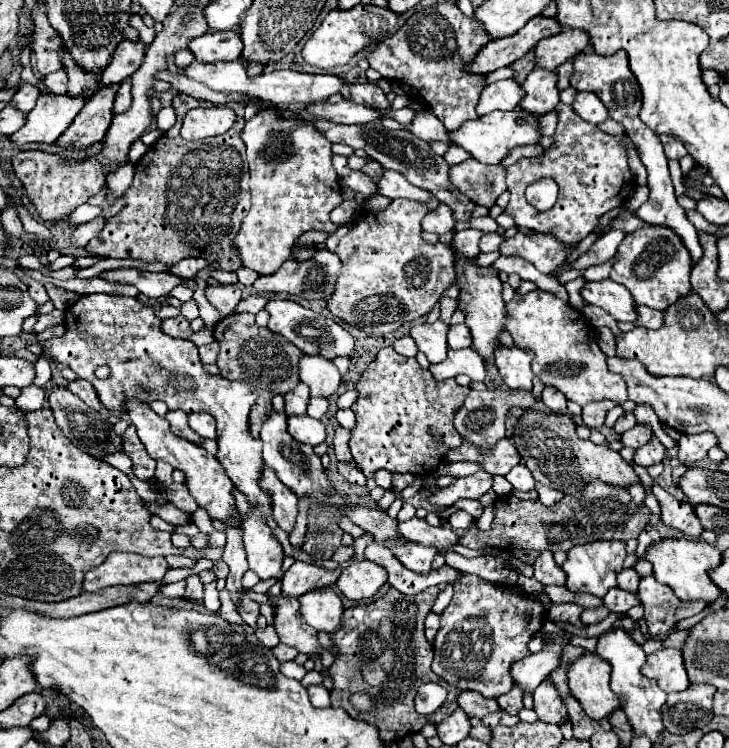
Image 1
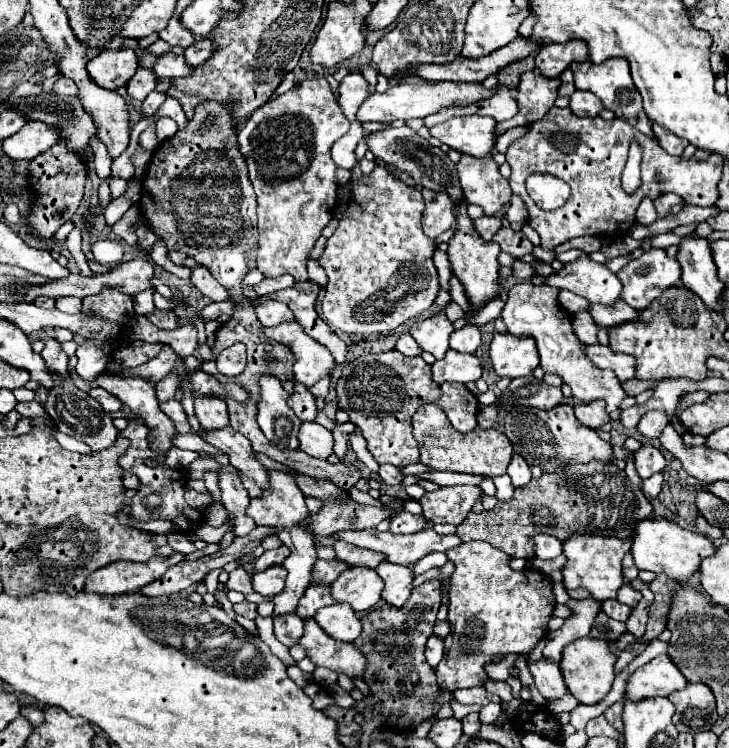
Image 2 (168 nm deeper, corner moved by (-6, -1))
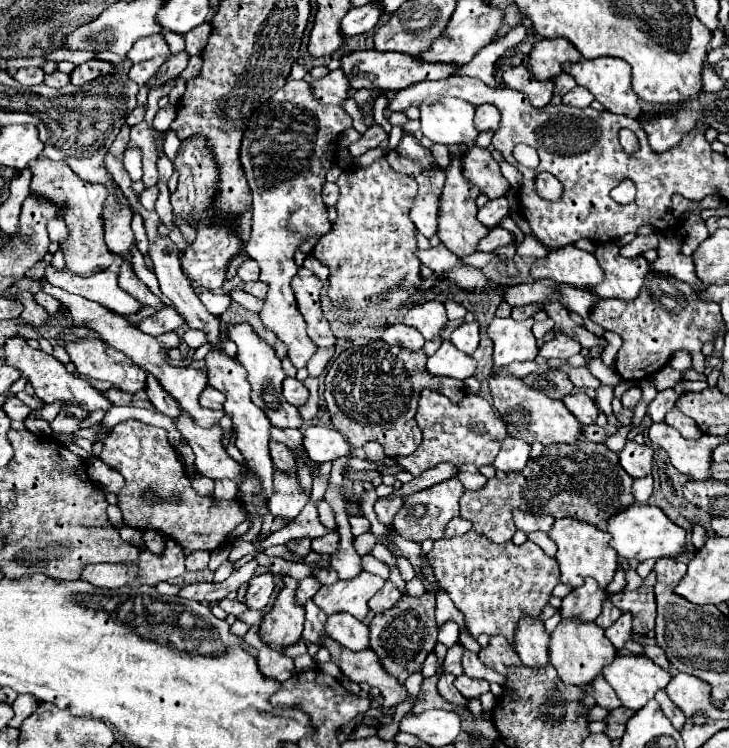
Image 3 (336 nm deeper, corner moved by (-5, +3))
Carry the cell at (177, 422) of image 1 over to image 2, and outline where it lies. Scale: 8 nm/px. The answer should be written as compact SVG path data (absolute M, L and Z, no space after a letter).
M170 399L166 403L160 403L160 407L172 419L172 423L174 423L174 427L176 427L178 433L190 433L190 425L188 425L188 419L186 419L186 413L184 413L180 401Z

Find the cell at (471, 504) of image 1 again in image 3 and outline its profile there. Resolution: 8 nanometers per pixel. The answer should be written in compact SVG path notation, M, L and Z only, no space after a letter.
M459 473L459 479L461 479L461 483L463 483L467 489L473 489L473 491L483 489L483 487L487 485L487 479L485 479L481 473L477 473L477 475L471 475L471 473Z

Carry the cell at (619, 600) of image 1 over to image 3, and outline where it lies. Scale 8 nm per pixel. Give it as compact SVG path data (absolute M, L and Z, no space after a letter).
M607 597L607 599L603 601L603 611L601 611L601 615L595 619L595 623L597 623L599 627L607 629L607 627L611 627L619 617L621 617L621 611L619 611L619 609L611 603L611 599Z

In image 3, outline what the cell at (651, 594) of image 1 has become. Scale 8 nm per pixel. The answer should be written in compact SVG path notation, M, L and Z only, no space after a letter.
M655 573L643 579L643 587L637 591L621 591L611 595L611 601L621 609L633 613L633 631L647 635L655 627Z

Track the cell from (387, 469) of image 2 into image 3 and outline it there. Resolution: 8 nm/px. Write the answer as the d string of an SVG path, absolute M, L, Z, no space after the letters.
M367 443L367 445L363 447L363 451L365 451L367 459L373 461L373 463L383 463L385 457L387 457L387 455L383 453L383 447L381 447L379 443Z

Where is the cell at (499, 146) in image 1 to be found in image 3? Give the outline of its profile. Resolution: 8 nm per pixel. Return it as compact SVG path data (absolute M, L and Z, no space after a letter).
M445 97L437 105L421 107L421 133L433 143L473 147L479 131L475 131L475 107L463 99Z

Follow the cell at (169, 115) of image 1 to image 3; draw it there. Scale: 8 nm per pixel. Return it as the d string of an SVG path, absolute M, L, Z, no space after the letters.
M167 105L167 107L159 109L157 115L155 115L155 121L153 121L153 127L155 127L157 131L165 133L165 131L171 127L171 121L175 119L175 113L177 113L177 109L175 109L173 105Z

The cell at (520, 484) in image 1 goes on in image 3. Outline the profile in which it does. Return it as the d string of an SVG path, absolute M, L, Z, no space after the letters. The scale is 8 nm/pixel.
M507 437L501 443L501 451L499 451L493 465L495 465L495 469L505 471L505 473L523 471L523 467L529 461L529 451L531 451L531 447L525 441L515 439L515 437Z

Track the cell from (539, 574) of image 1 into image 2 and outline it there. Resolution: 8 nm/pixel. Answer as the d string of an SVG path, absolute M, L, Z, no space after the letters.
M536 533L530 535L532 543L534 543L534 553L540 559L554 559L562 553L562 541L556 539L554 535L546 535L546 533Z

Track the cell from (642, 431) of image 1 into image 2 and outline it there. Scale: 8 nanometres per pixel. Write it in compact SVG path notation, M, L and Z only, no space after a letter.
M648 411L648 413L642 415L642 419L640 419L640 423L638 423L638 431L640 431L644 437L656 439L666 425L668 425L668 415L666 415L666 411Z

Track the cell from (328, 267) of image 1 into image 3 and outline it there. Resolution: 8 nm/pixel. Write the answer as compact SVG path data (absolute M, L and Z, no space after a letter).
M249 281L245 283L245 291L259 297L259 299L265 299L265 293L267 293L267 283L263 281Z

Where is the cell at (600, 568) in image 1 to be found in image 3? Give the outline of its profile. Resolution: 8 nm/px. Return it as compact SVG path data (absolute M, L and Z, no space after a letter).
M565 517L555 521L553 529L549 531L549 537L559 547L557 563L561 569L561 583L569 585L571 589L577 589L583 585L585 577L593 577L599 583L599 587L607 589L607 585L613 581L613 573L617 567L617 551L609 547L611 535L607 535L607 531L601 531L595 525L583 523L579 519Z

